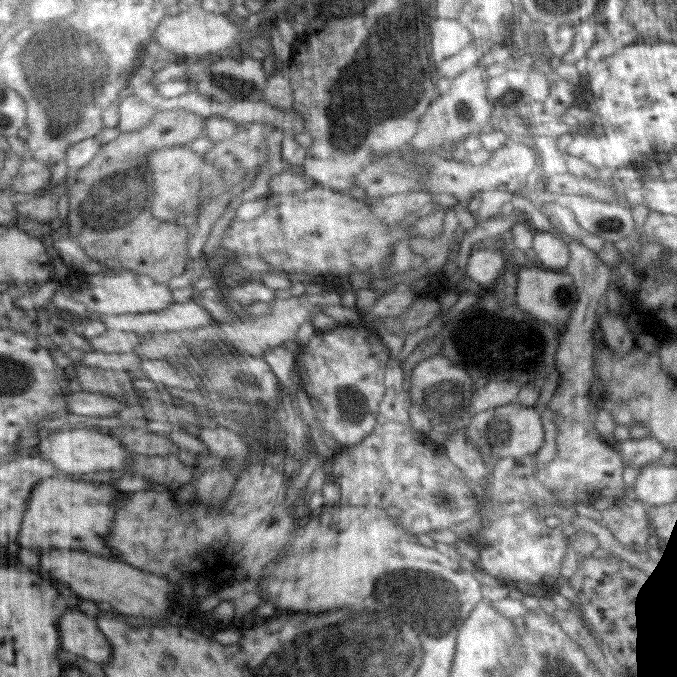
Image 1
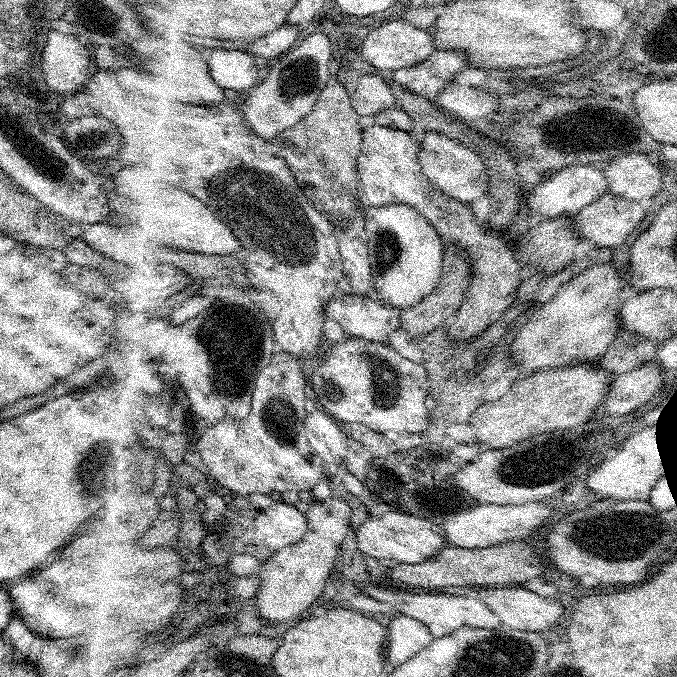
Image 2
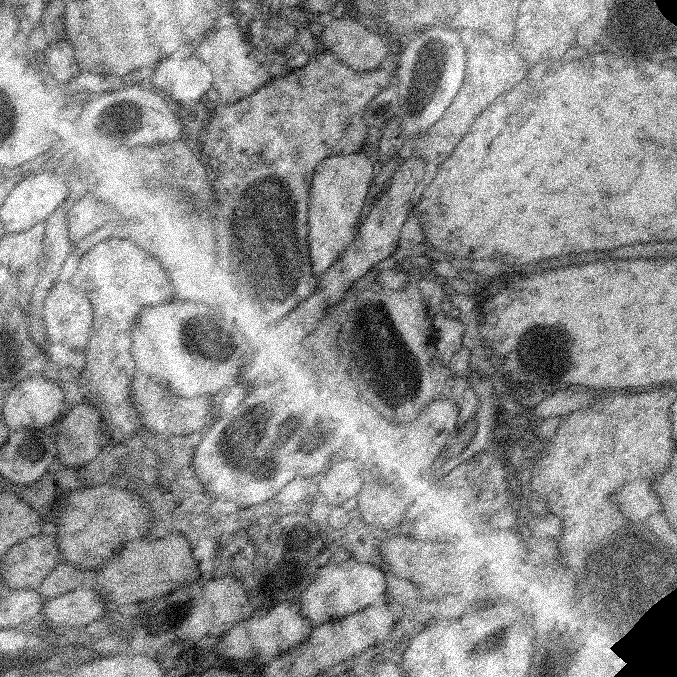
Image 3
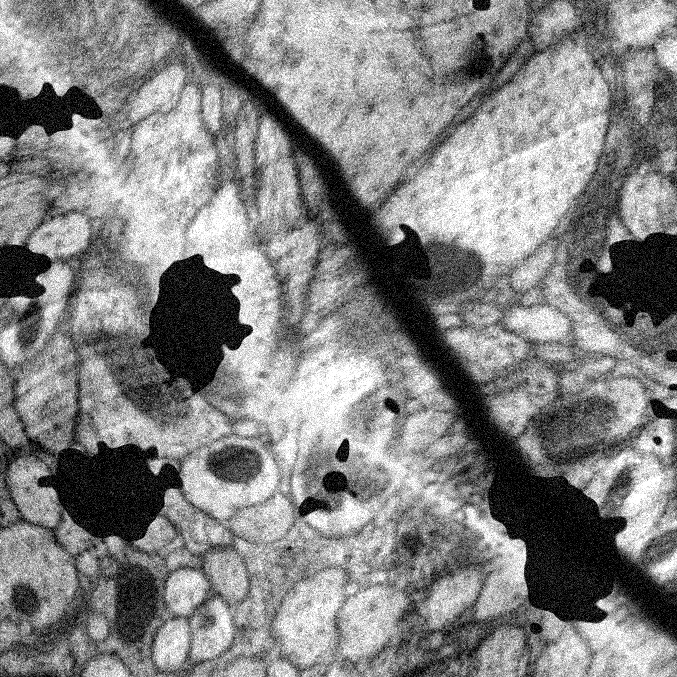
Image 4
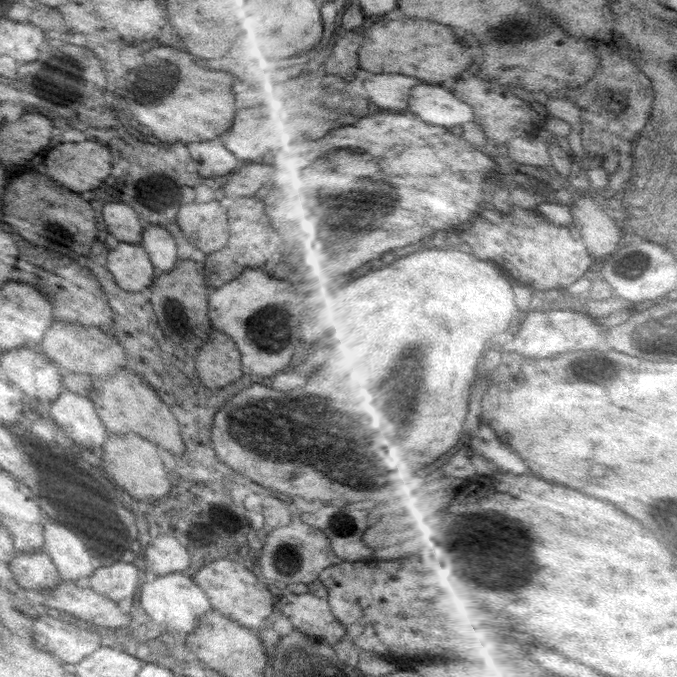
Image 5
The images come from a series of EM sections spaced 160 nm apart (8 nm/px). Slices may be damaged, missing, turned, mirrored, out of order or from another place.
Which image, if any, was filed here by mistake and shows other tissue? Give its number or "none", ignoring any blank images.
1

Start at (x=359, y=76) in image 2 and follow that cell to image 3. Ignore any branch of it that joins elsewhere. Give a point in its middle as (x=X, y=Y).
(x=87, y=216)

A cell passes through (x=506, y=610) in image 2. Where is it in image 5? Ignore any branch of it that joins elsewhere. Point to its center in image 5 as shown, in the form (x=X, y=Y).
(x=71, y=645)

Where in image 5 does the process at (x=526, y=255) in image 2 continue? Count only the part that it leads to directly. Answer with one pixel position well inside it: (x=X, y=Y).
(x=181, y=304)

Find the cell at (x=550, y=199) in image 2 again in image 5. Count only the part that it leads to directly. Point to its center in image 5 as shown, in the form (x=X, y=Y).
(x=160, y=245)

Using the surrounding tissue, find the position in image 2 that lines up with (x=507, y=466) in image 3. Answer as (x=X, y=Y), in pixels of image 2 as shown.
(x=202, y=550)

